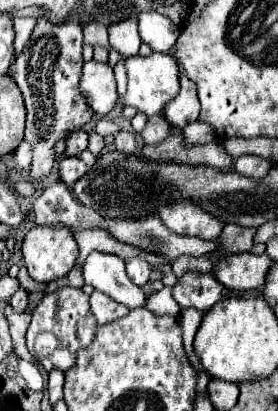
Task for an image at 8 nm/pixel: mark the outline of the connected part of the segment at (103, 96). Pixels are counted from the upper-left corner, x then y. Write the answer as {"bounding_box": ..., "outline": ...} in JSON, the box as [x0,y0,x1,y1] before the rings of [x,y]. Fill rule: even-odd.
{"bounding_box":[80,61,118,115],"outline":[[[96,61],[84,63],[80,87],[88,105],[94,109],[96,115],[106,115],[114,109],[118,101],[118,91],[114,71],[108,63],[96,63]]]}

